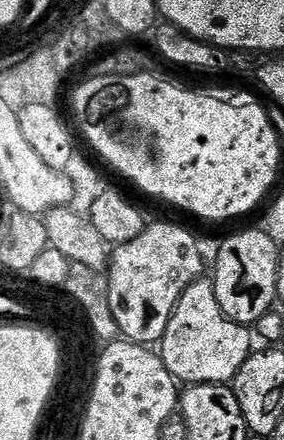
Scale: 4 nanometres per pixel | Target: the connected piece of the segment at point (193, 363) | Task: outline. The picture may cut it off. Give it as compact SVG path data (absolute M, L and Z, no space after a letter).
M199 278L190 283L188 290L184 290L184 294L180 294L172 318L168 322L168 330L164 330L160 341L160 355L164 366L174 379L183 385L229 385L236 378L240 366L244 366L244 362L250 357L252 351L250 336L252 340L252 332L247 325L237 324L220 310L220 302L216 302L216 286L213 279Z

